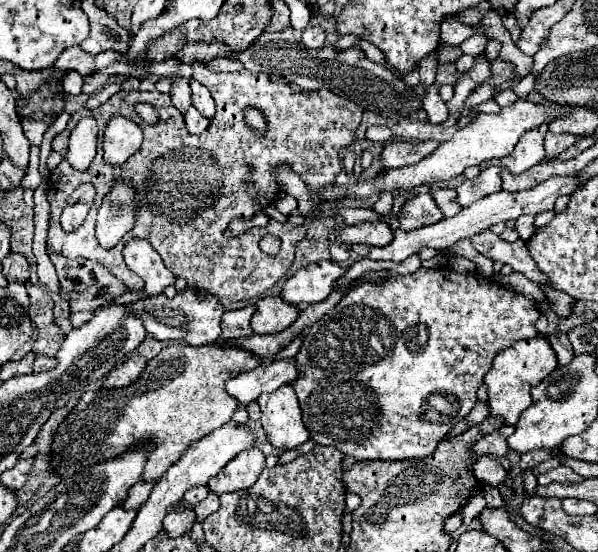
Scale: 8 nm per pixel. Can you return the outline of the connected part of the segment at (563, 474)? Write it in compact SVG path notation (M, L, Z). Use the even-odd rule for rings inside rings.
M558 466L558 468L554 468L554 470L538 476L540 484L550 484L550 482L580 482L580 480L582 480L582 476L576 474L568 466Z

